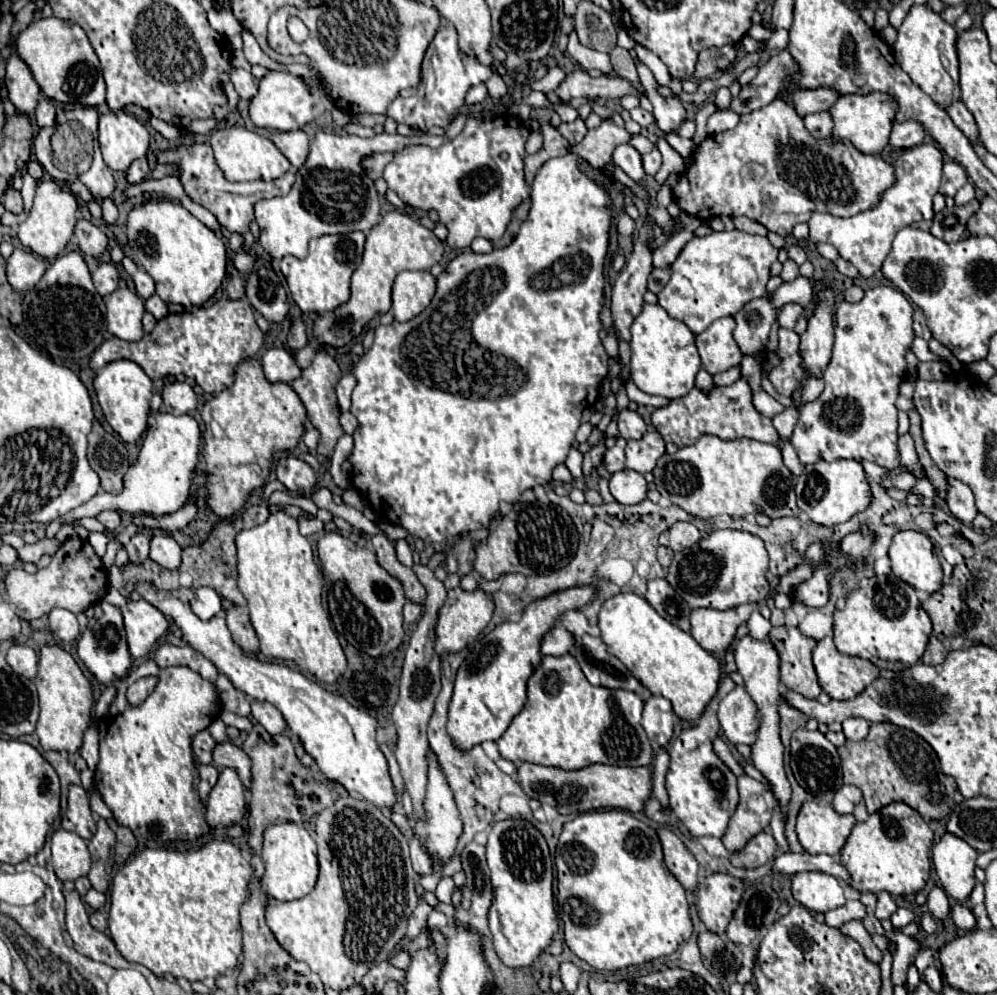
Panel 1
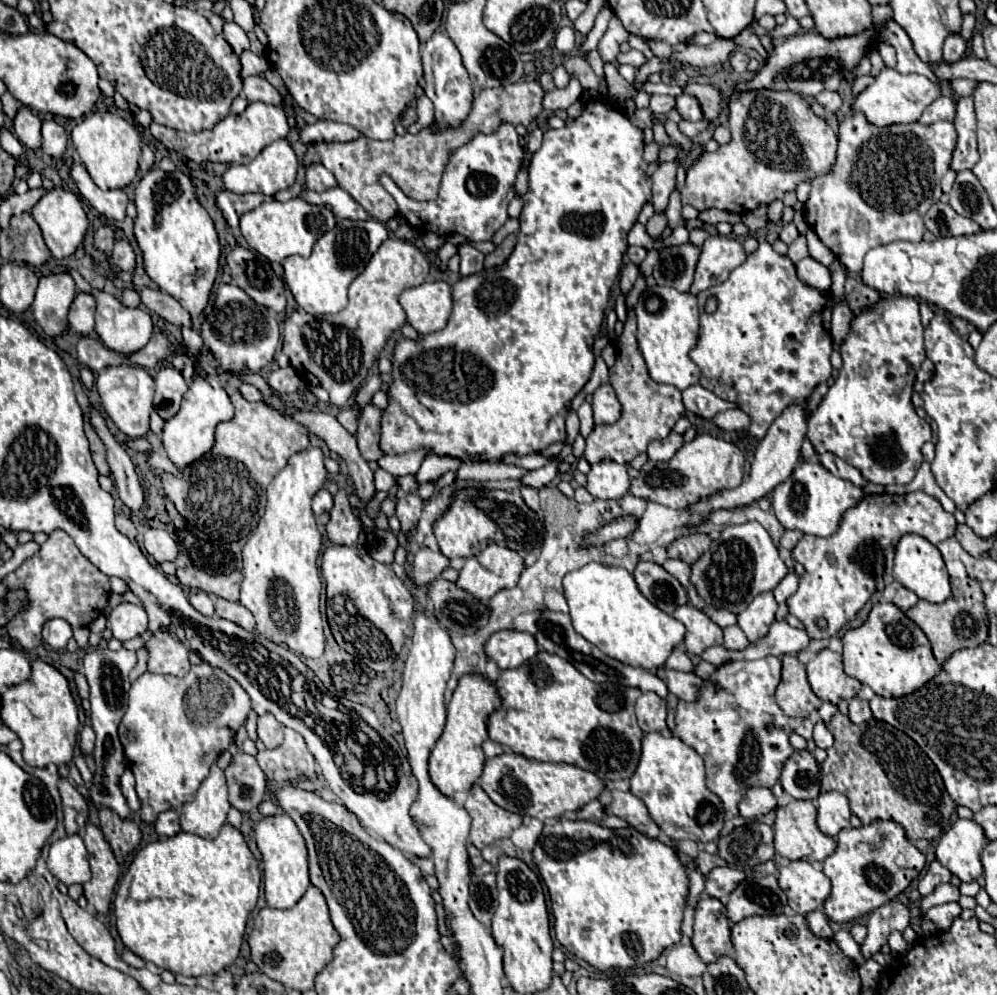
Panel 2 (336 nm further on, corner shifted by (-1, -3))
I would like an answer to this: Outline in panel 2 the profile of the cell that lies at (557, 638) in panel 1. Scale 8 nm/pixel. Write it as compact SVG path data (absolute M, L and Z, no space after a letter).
M501 630L495 632L485 642L485 654L487 660L493 660L501 670L517 668L519 664L527 662L531 656L537 654L535 636L527 632L515 632L515 630Z

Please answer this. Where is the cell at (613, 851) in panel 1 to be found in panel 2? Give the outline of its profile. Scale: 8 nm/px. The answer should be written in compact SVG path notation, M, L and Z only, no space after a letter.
M547 820L543 826L543 832L533 848L533 862L539 870L545 886L549 888L551 912L555 916L555 938L561 942L561 946L567 952L589 962L593 968L607 970L607 968L633 968L639 964L647 964L651 960L657 960L665 948L669 948L681 940L681 920L683 920L685 900L689 894L689 876L687 876L687 870L681 864L673 846L667 846L667 844L659 842L657 838L649 838L633 828L613 830L613 828L605 828L605 826L591 822L591 820Z

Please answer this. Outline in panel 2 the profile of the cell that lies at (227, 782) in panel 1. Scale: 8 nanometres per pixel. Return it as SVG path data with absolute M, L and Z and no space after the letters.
M215 764L211 766L209 776L201 782L195 800L185 802L179 808L179 824L183 832L197 834L201 838L215 838L219 828L227 820L229 812L227 800L227 782L223 770Z

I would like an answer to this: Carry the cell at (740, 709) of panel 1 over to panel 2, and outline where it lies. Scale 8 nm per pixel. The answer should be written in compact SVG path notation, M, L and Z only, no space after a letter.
M765 656L761 660L729 660L721 664L709 678L703 680L699 696L695 702L679 700L673 736L691 746L703 760L707 768L707 788L719 796L727 814L737 816L737 804L751 786L773 788L783 772L785 760L793 754L789 742L791 726L789 718L783 716L781 708L775 704L775 688L781 680L781 658Z

